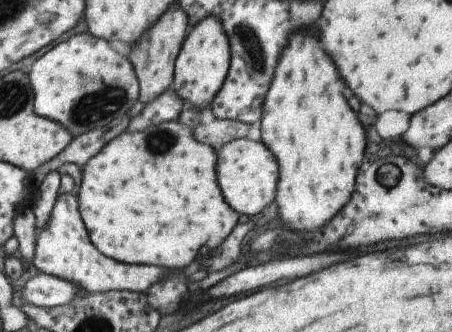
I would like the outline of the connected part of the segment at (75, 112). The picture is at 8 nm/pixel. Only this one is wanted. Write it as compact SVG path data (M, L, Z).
M90 33L74 34L44 52L28 70L34 114L58 122L73 138L120 118L136 101L139 84L131 62Z

